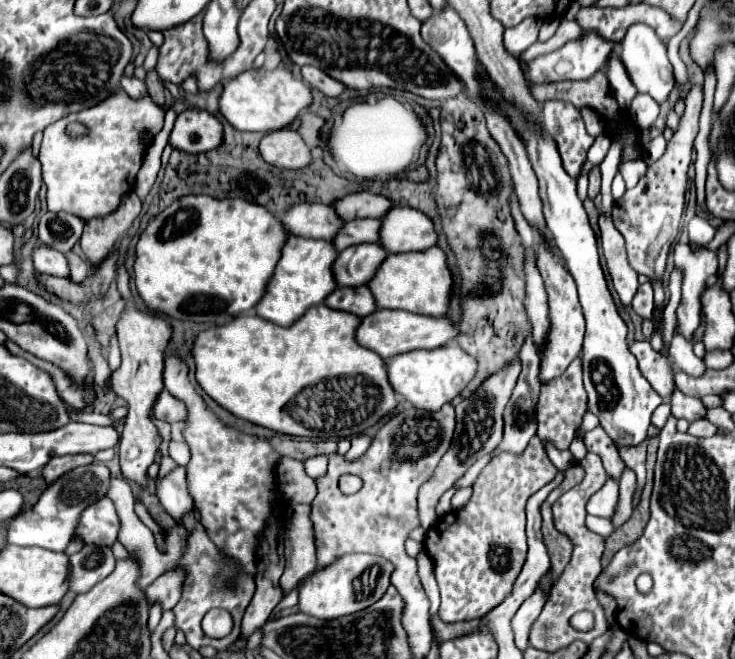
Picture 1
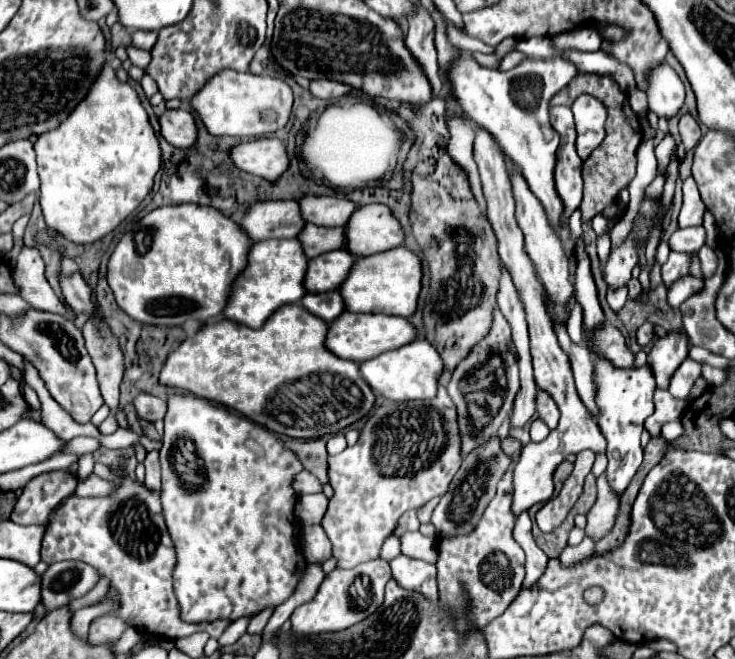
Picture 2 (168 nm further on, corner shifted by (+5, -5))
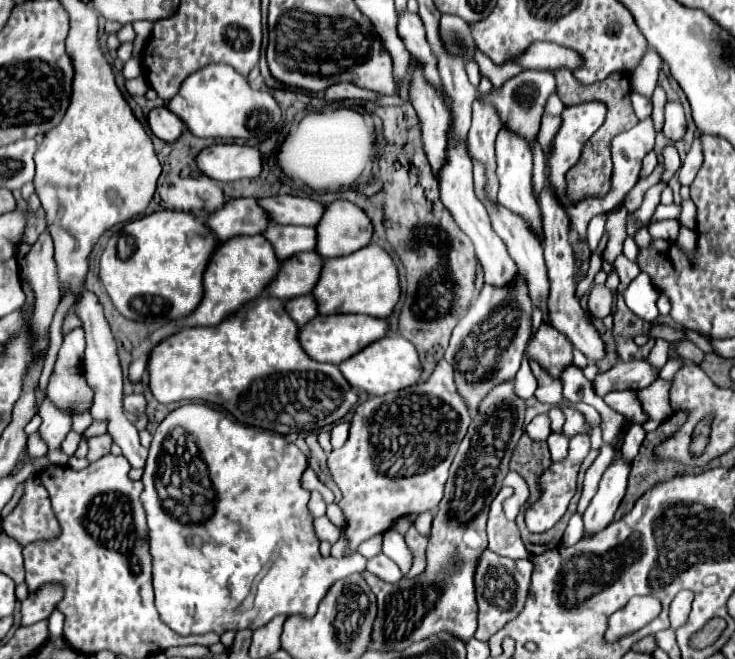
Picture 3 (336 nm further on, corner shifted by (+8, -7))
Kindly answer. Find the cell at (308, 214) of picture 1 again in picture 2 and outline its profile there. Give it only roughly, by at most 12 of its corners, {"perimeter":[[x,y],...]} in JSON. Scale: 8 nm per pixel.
{"perimeter":[[255,201],[239,221],[251,241],[295,239],[297,201]]}

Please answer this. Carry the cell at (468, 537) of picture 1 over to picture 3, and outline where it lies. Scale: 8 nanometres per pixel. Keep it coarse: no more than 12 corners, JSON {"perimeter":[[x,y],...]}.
{"perimeter":[[486,549],[476,565],[476,639],[488,641],[528,597],[532,561]]}

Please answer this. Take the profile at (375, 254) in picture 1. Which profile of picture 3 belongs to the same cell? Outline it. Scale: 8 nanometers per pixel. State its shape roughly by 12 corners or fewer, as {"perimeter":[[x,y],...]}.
{"perimeter":[[298,253],[282,261],[268,295],[282,301],[308,295],[322,257]]}

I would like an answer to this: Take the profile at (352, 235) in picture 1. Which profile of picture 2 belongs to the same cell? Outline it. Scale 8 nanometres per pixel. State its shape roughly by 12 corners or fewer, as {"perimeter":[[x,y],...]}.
{"perimeter":[[305,223],[297,239],[313,259],[343,247],[341,227]]}

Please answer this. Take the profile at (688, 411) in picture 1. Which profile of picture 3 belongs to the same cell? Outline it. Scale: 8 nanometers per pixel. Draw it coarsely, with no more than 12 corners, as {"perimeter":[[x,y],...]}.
{"perimeter":[[646,359],[620,361],[594,379],[600,397],[644,389],[660,369]]}

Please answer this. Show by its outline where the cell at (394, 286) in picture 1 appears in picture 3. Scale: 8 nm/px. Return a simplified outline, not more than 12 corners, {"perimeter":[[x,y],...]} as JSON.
{"perimeter":[[380,245],[324,261],[322,315],[390,317],[398,267]]}

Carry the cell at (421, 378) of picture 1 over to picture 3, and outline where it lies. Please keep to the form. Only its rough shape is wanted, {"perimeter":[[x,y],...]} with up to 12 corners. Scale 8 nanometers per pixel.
{"perimeter":[[400,335],[340,365],[354,389],[386,395],[418,385],[416,347]]}

